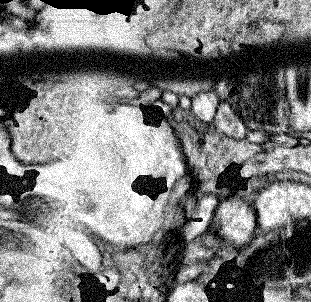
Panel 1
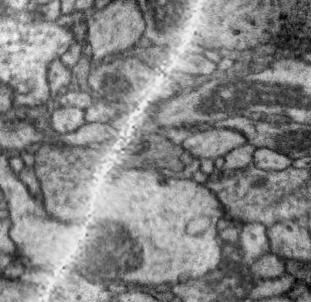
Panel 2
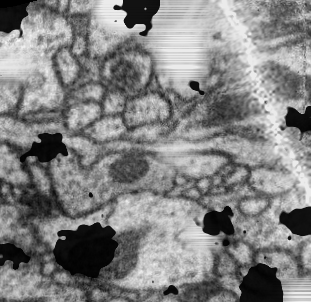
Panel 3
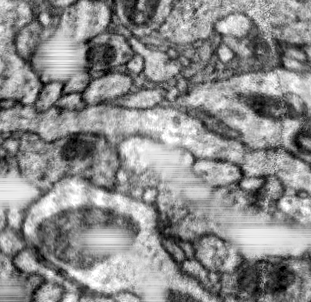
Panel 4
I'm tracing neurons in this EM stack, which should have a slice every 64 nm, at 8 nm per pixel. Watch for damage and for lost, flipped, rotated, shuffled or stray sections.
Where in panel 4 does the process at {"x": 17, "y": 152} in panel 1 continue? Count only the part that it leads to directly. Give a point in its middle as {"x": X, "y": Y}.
{"x": 42, "y": 162}

